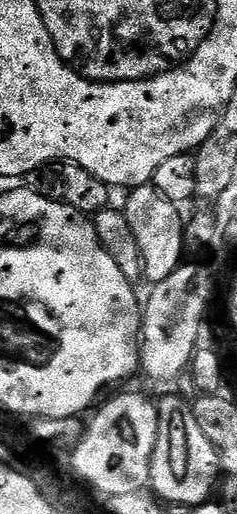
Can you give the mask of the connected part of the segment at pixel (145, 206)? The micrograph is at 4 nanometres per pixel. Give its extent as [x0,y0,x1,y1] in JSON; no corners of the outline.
[125,185,185,285]

